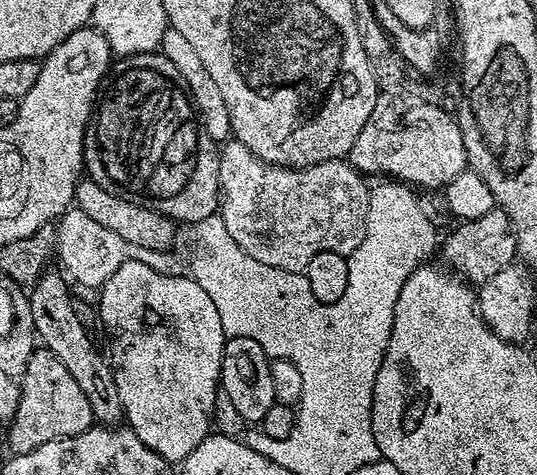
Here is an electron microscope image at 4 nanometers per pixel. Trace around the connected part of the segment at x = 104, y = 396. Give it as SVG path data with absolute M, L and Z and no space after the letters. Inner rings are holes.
M53 271L42 272L27 292L36 339L47 351L55 354L57 360L63 362L63 370L68 370L71 378L75 378L75 383L82 388L87 402L91 405L94 421L101 426L120 425L124 421L125 411L123 402L119 402L119 386L115 386L110 361L106 357L104 360L97 353L97 348L89 337L90 329L85 327L75 314L72 306L74 293L69 284L65 285L66 277L60 271Z

